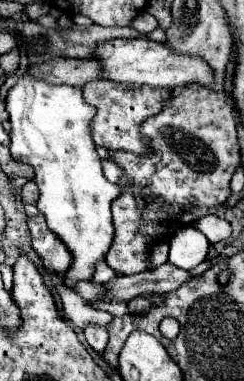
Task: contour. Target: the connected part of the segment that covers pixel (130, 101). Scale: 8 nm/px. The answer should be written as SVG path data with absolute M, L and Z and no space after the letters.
M90 81L82 89L84 101L88 105L96 107L96 115L90 121L90 131L92 131L92 141L100 147L112 149L112 151L130 151L130 153L146 153L148 145L140 137L140 123L156 115L162 109L162 101L166 101L170 89L148 89L144 87L130 87L130 85L120 85L114 81Z

